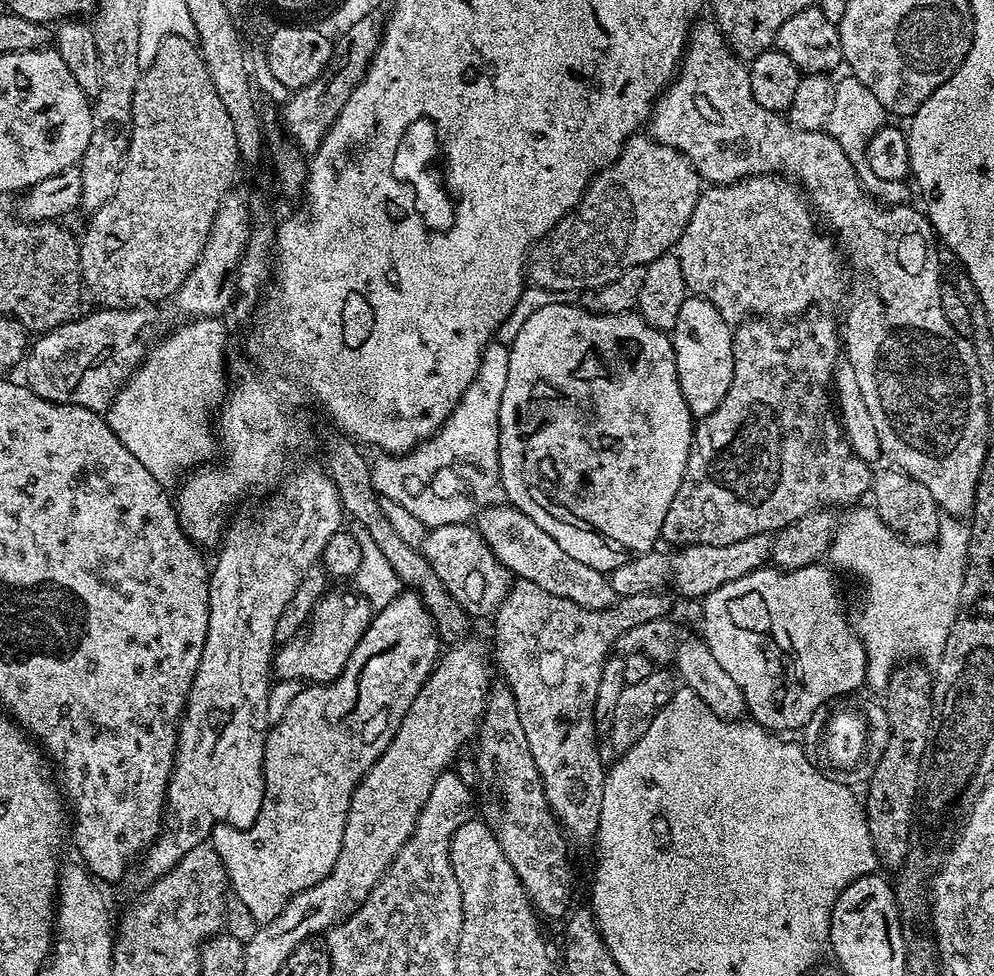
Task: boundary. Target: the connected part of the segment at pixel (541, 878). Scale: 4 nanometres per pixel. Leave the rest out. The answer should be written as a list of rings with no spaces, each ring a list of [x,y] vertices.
[[[493,683],[488,689],[488,701],[478,729],[480,753],[476,756],[476,768],[485,786],[500,795],[500,809],[490,819],[490,827],[537,913],[544,918],[563,917],[564,907],[572,900],[569,841],[557,824],[556,815],[548,808],[544,783],[540,781],[538,766],[534,766],[512,689],[507,683],[499,683]]]

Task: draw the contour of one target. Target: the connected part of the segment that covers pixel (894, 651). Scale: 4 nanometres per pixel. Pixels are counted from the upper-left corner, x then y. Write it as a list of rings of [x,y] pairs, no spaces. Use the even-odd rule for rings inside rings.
[[[864,506],[853,507],[849,511],[853,512],[845,520],[843,517],[839,521],[836,536],[828,548],[827,559],[833,569],[853,572],[864,583],[864,605],[860,608],[860,617],[857,620],[855,617],[854,627],[860,633],[860,641],[868,655],[871,679],[883,681],[900,660],[899,656],[917,656],[917,661],[928,666],[935,665],[940,659],[944,639],[950,634],[950,626],[956,617],[961,577],[958,575],[954,553],[932,553],[932,544],[909,544],[882,523],[875,507],[860,507]]]

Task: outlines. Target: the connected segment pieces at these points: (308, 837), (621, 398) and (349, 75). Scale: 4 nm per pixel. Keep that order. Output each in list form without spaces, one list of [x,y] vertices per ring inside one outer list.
[[[411,590],[401,591],[400,595],[389,602],[385,608],[379,609],[373,615],[368,628],[362,634],[361,640],[354,646],[353,653],[350,654],[348,664],[341,675],[329,684],[301,687],[300,693],[293,698],[290,706],[286,706],[283,718],[275,721],[269,727],[268,734],[264,737],[264,797],[262,798],[262,806],[258,810],[258,818],[249,828],[236,828],[232,824],[219,824],[212,831],[210,837],[212,848],[218,850],[218,858],[222,858],[224,869],[228,872],[231,891],[240,899],[242,906],[246,906],[246,910],[250,910],[250,914],[254,914],[257,925],[269,924],[284,909],[290,898],[294,898],[302,890],[322,882],[322,878],[326,878],[330,874],[330,870],[334,870],[334,862],[338,862],[338,850],[342,850],[342,834],[346,830],[346,814],[352,801],[352,792],[359,784],[360,779],[374,766],[376,759],[386,750],[392,736],[400,727],[406,710],[410,710],[410,702],[414,702],[418,690],[428,681],[428,676],[435,668],[438,659],[436,644],[438,645],[436,626],[432,623],[432,619],[424,608],[424,604],[421,603],[420,597]]]
[[[544,304],[534,309],[517,330],[516,337],[510,341],[509,374],[498,410],[498,484],[504,487],[508,495],[507,503],[526,514],[530,522],[546,530],[546,534],[550,534],[550,538],[554,538],[554,542],[558,542],[558,546],[570,554],[570,558],[610,574],[618,566],[657,547],[662,522],[666,522],[666,510],[670,510],[670,502],[674,502],[674,494],[678,494],[678,486],[684,477],[688,455],[694,443],[694,417],[686,406],[686,398],[682,398],[674,346],[669,333],[652,328],[635,311],[598,316],[572,304]]]
[[[373,14],[354,22],[345,32],[335,37],[329,62],[320,77],[315,78],[308,86],[293,91],[288,101],[282,105],[284,112],[283,131],[287,139],[296,148],[311,154],[320,147],[326,138],[330,126],[338,118],[342,106],[346,106],[346,98],[354,94],[358,82],[364,80],[366,70],[378,50],[381,38],[384,37],[385,17]]]

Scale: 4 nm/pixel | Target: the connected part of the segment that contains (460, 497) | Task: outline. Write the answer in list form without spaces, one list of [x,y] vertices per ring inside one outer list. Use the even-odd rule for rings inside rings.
[[[419,450],[413,451],[403,458],[380,459],[384,460],[378,461],[377,464],[375,461],[371,465],[372,481],[374,482],[374,490],[377,496],[390,502],[398,502],[398,506],[403,506],[405,510],[410,510],[410,514],[414,514],[414,518],[418,518],[418,522],[422,522],[425,529],[450,526],[451,524],[468,524],[477,515],[476,500],[472,497],[472,492],[468,489],[467,482],[460,477],[461,473],[459,471],[446,470],[445,468],[442,470],[426,470]]]

